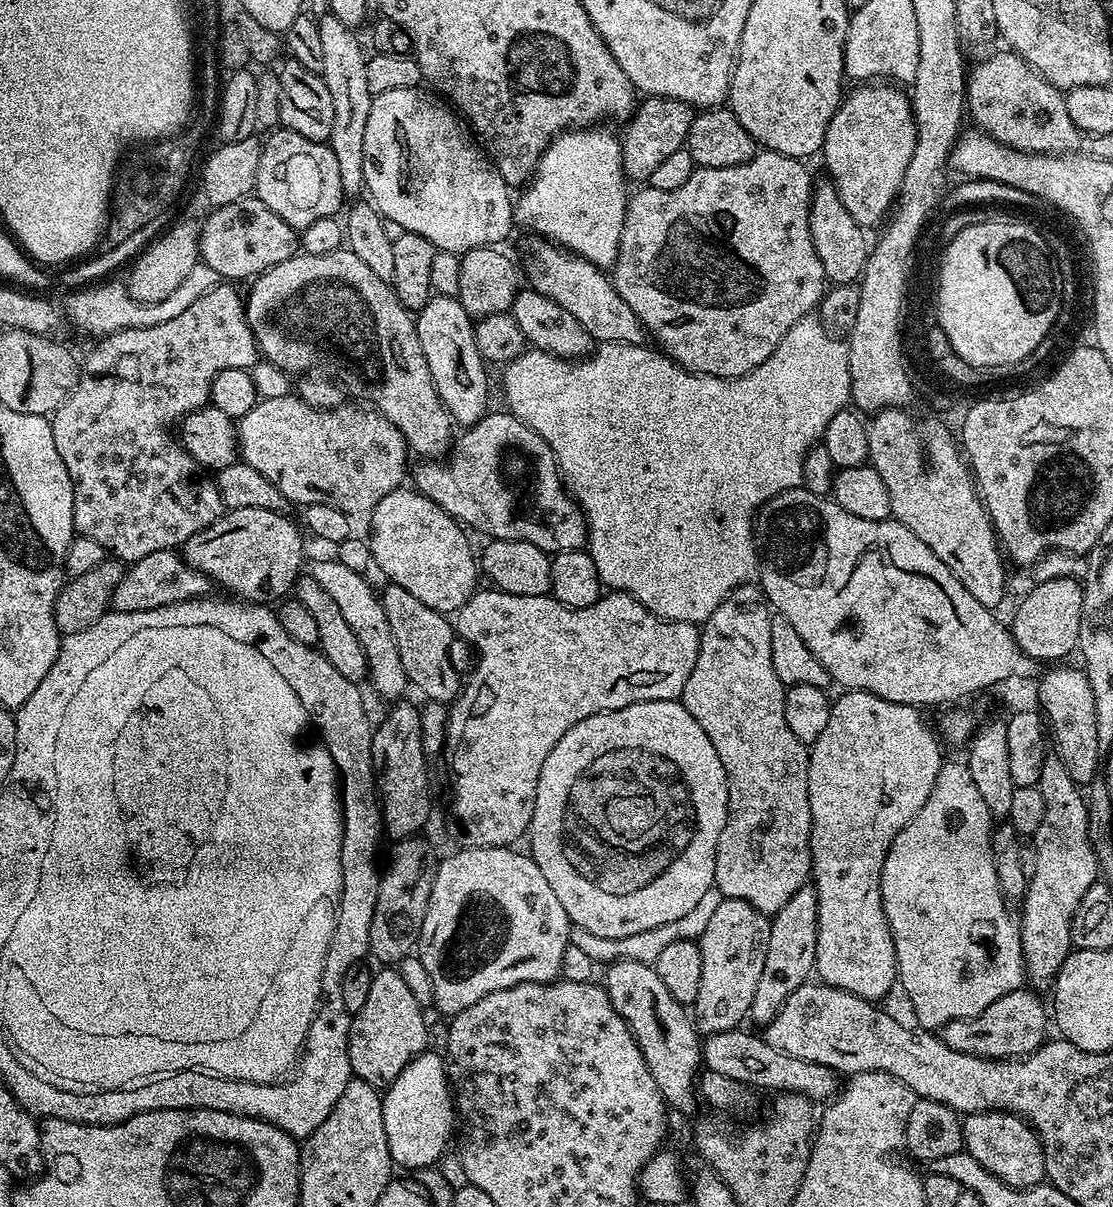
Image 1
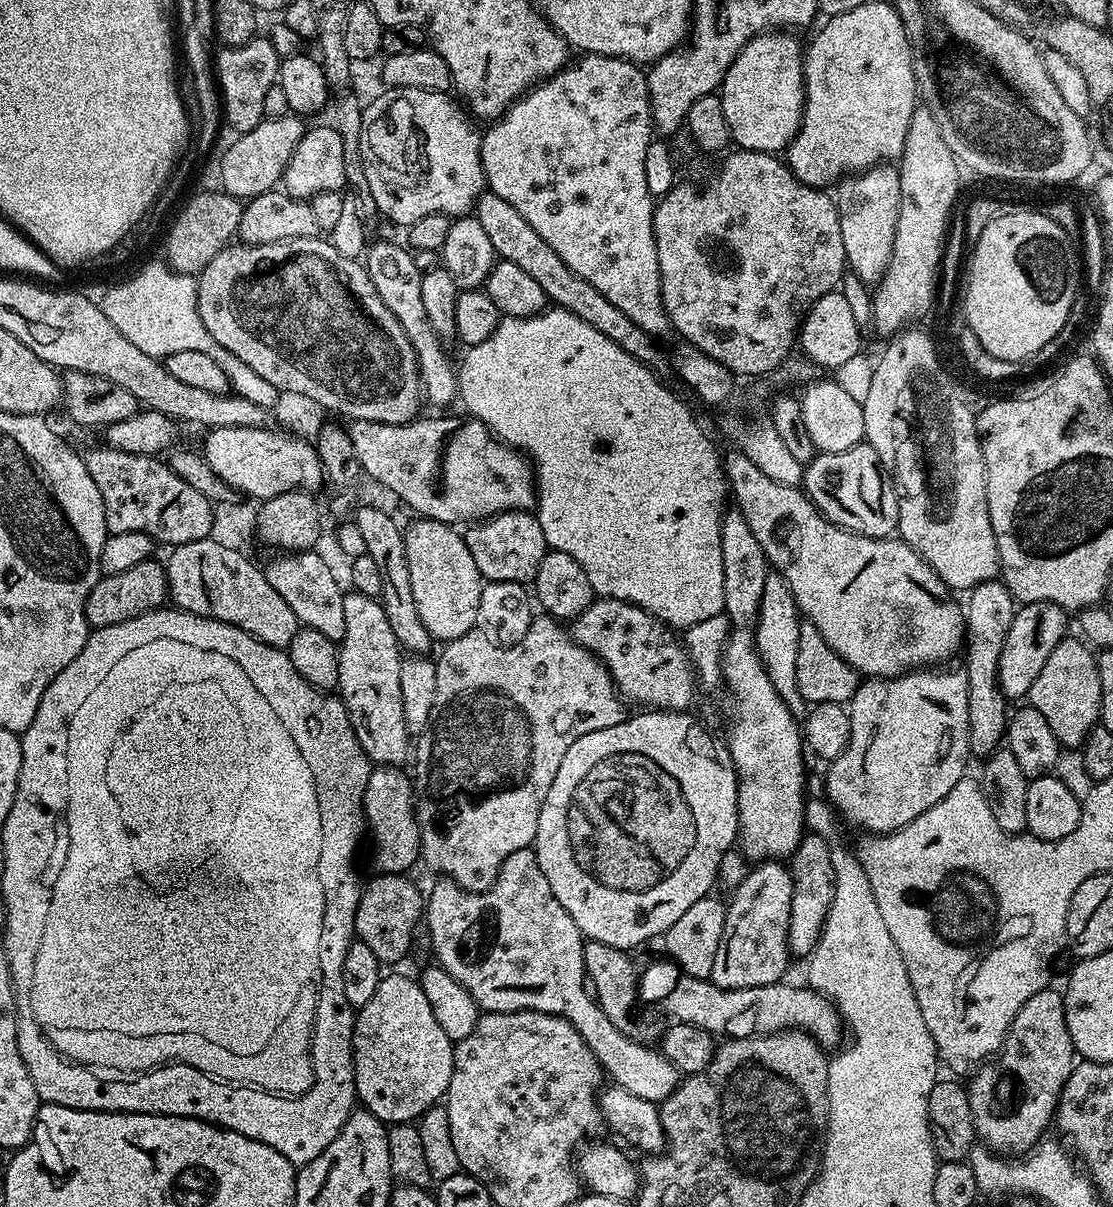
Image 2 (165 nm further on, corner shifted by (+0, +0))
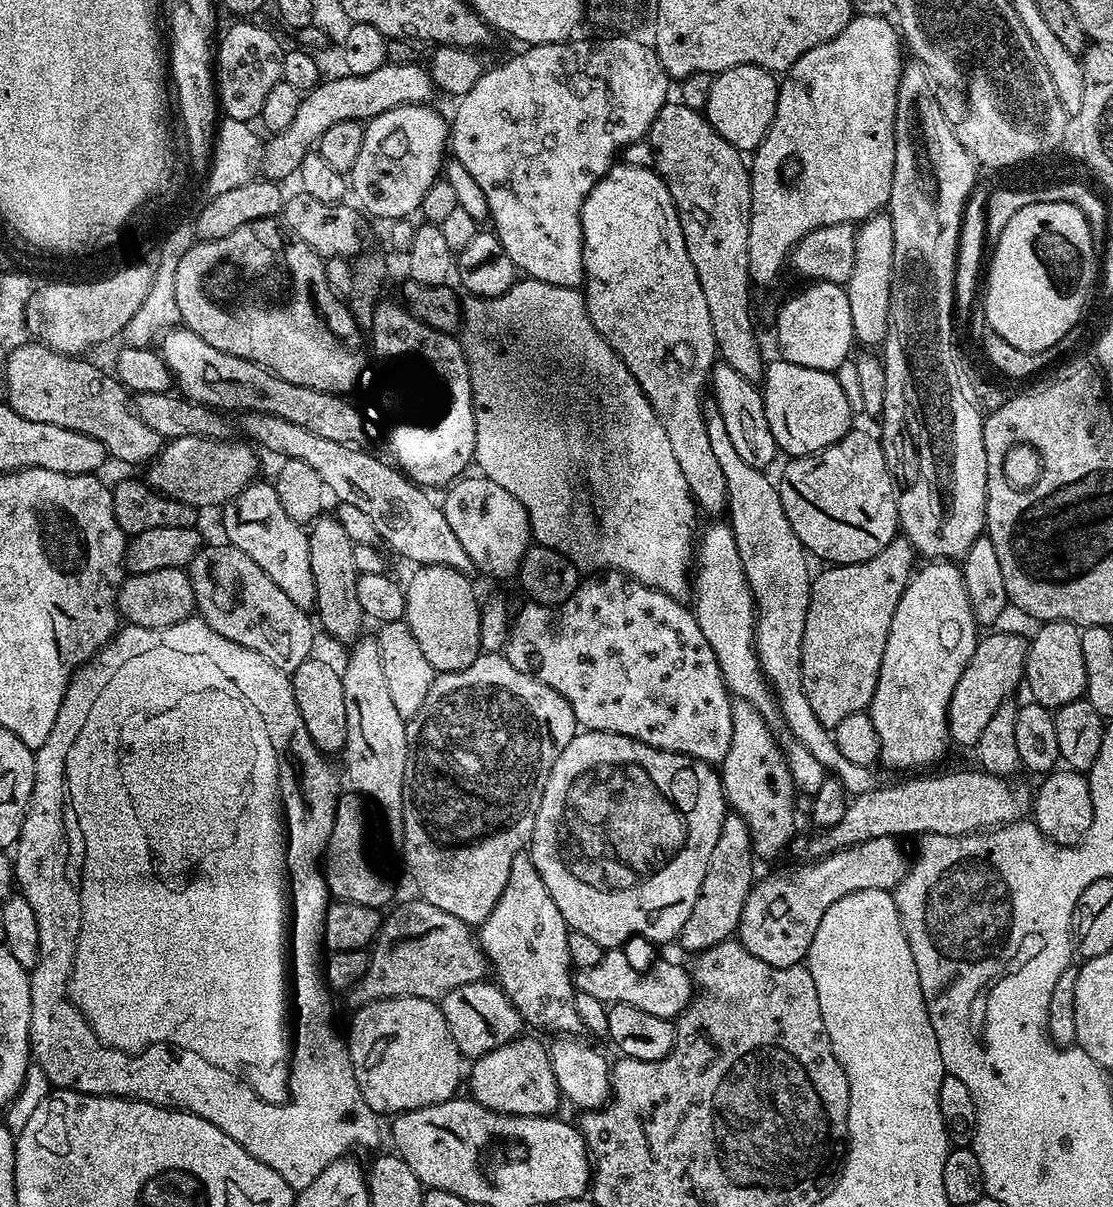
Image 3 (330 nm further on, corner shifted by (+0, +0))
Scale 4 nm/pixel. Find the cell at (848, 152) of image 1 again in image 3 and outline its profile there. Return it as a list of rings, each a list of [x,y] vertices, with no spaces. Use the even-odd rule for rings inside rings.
[[[888,214],[869,216],[856,228],[856,257],[852,277],[846,285],[850,298],[850,316],[854,322],[854,337],[864,346],[880,346],[888,337],[888,319],[892,301],[892,271],[894,270],[894,226]]]

